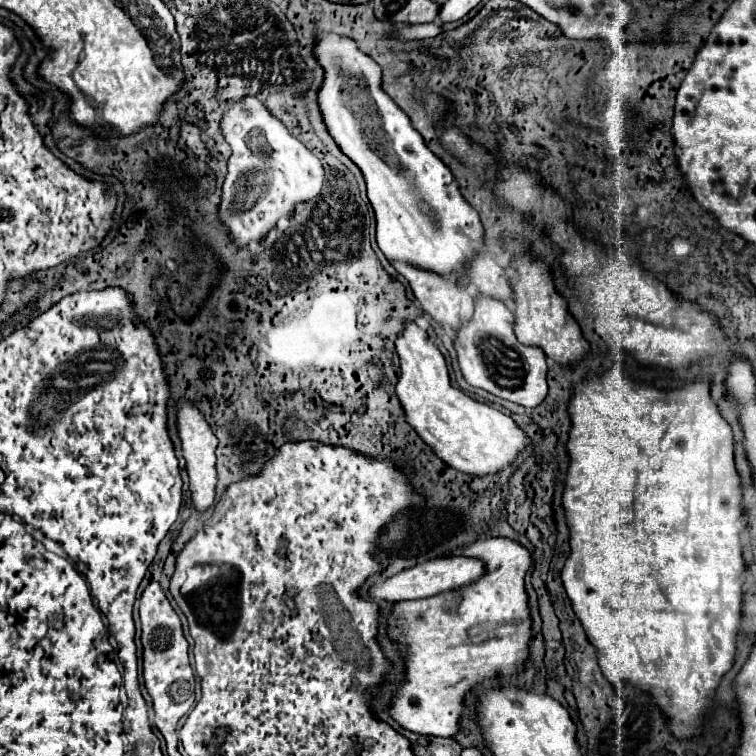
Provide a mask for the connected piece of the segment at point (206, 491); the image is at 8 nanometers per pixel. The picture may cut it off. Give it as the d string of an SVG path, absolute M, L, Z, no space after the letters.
M179 403L177 411L177 425L179 425L179 437L183 441L183 457L187 461L187 473L189 473L189 489L191 489L191 499L197 509L207 509L215 501L215 449L217 449L217 437L209 429L207 421L201 417L201 413L189 405L189 403Z

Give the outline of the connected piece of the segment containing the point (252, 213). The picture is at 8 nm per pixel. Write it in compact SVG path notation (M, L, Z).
M247 97L229 109L223 115L221 131L233 153L227 161L217 213L229 229L233 245L243 249L251 241L265 239L281 215L291 215L299 203L317 197L323 187L323 167L255 97Z

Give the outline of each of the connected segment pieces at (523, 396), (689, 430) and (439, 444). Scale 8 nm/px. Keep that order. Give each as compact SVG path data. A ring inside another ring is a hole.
M481 295L475 301L473 321L457 331L455 349L461 373L469 385L531 409L537 407L547 395L547 363L541 349L525 347L515 339L513 327L515 317L511 309L503 301Z
M623 363L610 368L601 375L583 381L575 387L575 395L569 405L573 429L569 435L569 473L563 493L563 507L567 513L567 523L571 527L571 555L561 571L561 579L565 591L573 603L577 617L581 619L589 641L599 651L599 665L605 677L623 687L625 681L639 685L643 691L649 691L657 705L669 717L669 727L675 737L683 739L693 735L695 727L701 725L703 711L713 701L713 691L719 685L719 679L731 669L735 657L735 635L741 615L741 579L739 573L745 565L743 551L739 543L739 531L743 529L741 521L741 491L739 491L739 477L733 463L733 433L731 427L719 415L715 403L709 397L709 383L707 377L699 377L695 383L681 391L663 393L650 386L636 384L631 376L626 375Z
M405 325L403 335L397 339L397 353L401 359L401 377L395 391L403 403L407 421L449 467L473 477L497 475L531 445L531 437L511 417L499 415L495 409L451 387L443 353L419 325Z

